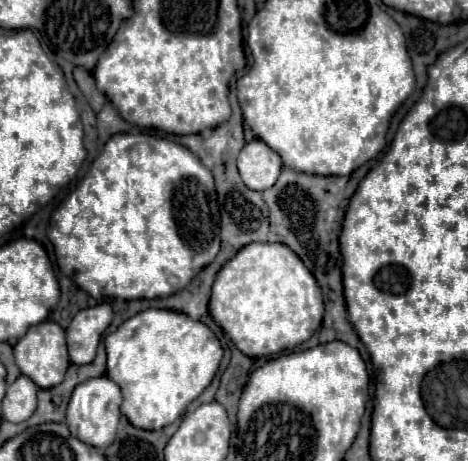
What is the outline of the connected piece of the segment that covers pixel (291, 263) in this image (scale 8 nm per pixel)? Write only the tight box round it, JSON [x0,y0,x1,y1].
[210,243,324,357]

